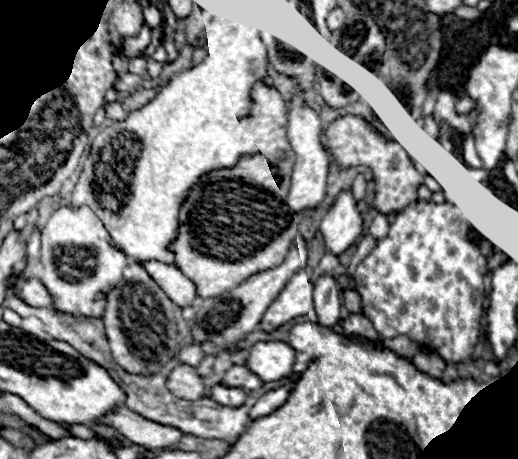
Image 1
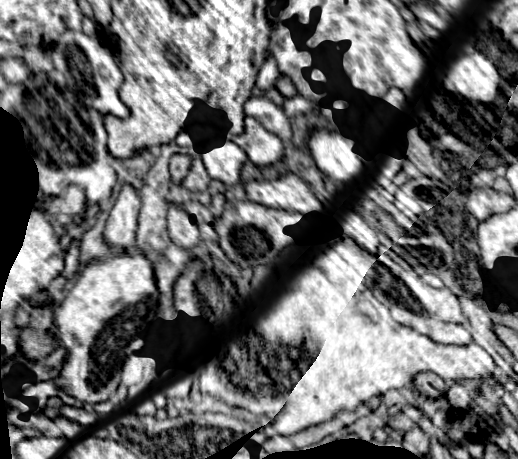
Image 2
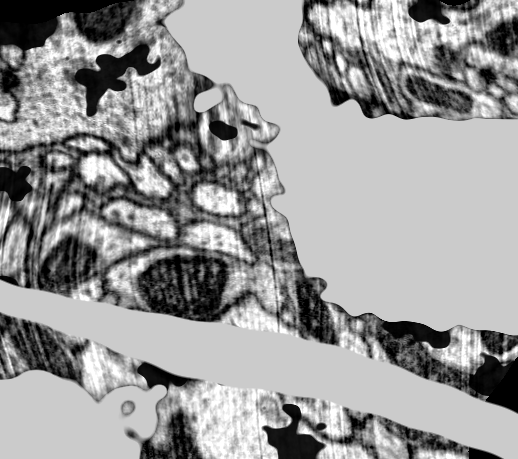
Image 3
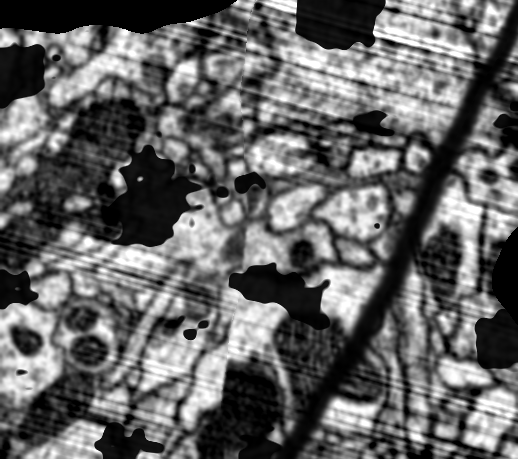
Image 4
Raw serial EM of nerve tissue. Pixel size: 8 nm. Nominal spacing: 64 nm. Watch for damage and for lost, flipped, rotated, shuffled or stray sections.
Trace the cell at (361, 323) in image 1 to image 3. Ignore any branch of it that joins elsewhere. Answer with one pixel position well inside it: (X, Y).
(187, 136)

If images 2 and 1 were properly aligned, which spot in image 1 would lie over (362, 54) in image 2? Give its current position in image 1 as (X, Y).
(421, 253)

